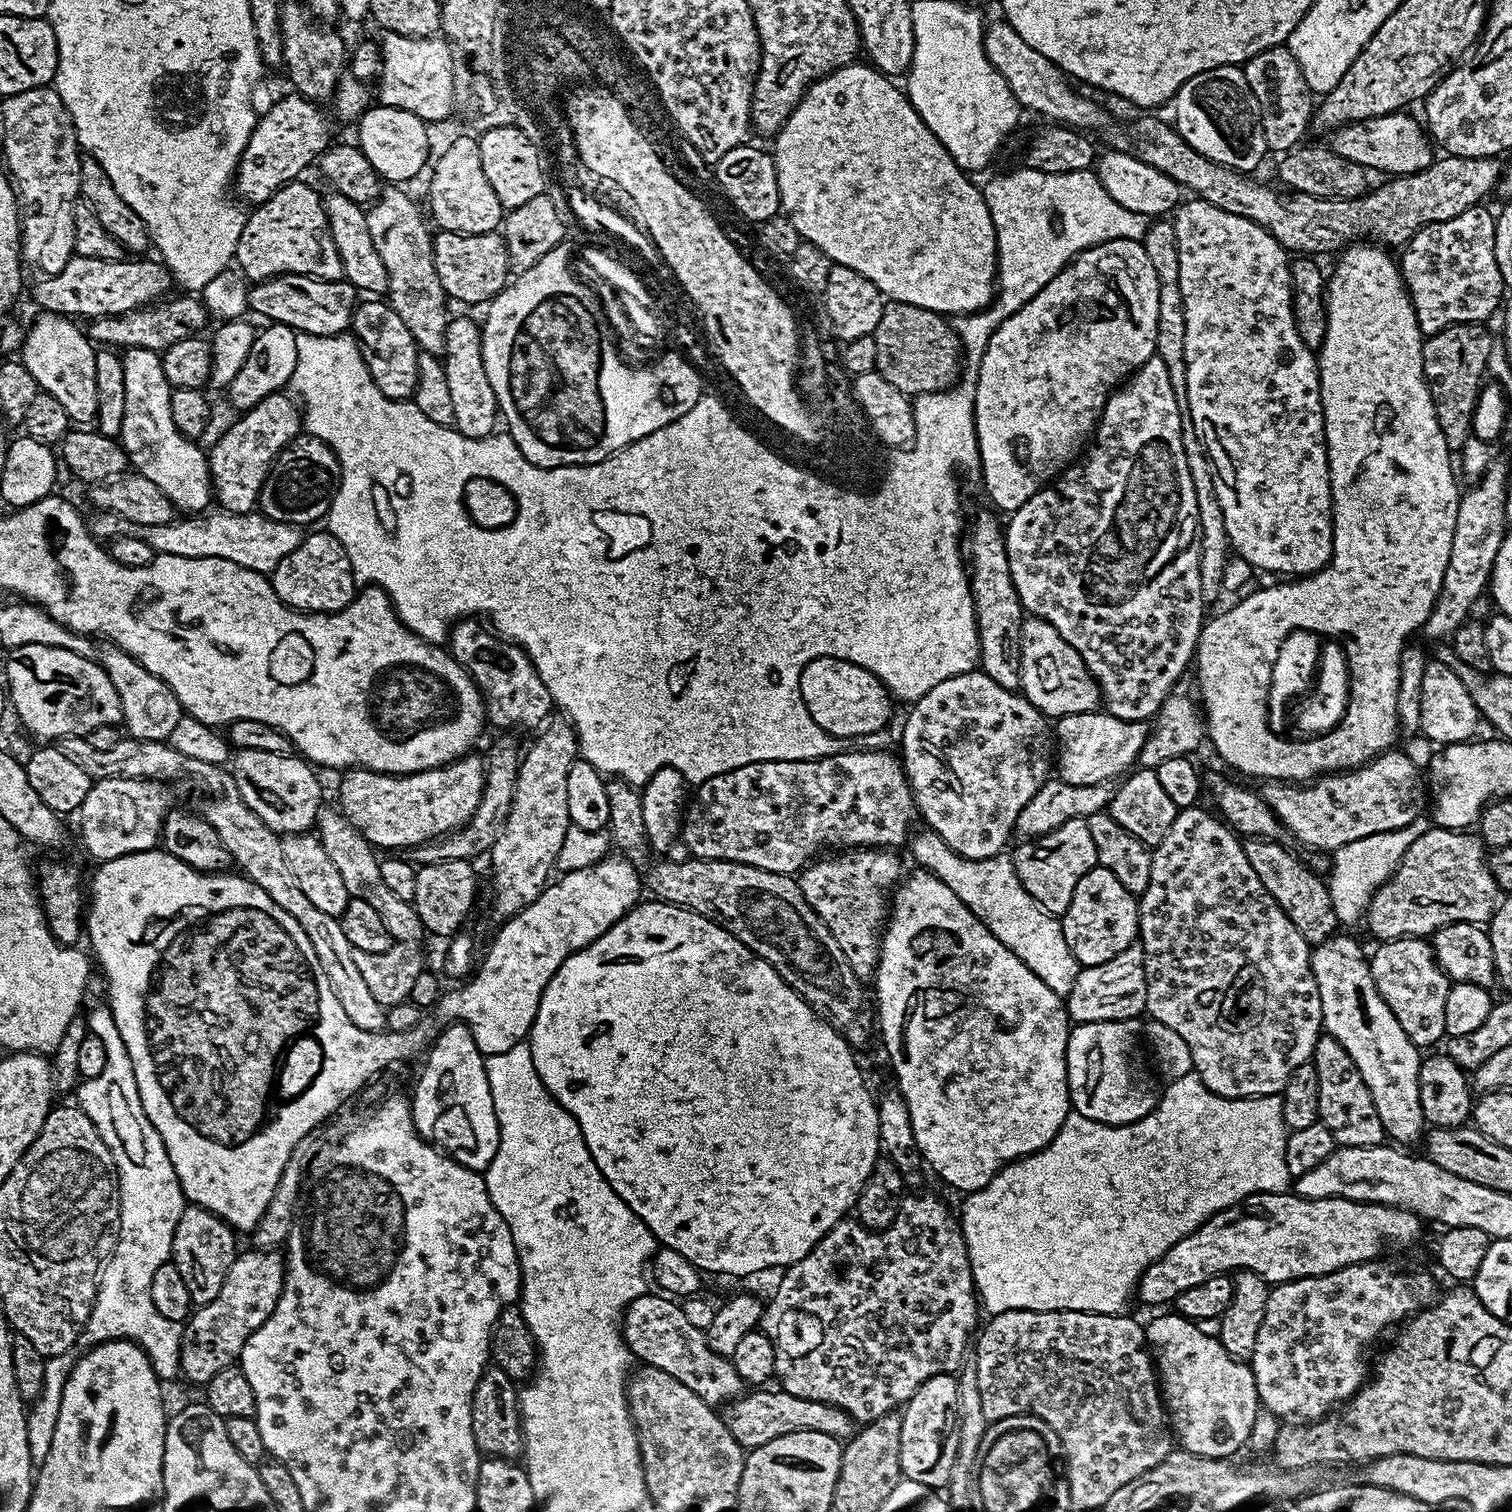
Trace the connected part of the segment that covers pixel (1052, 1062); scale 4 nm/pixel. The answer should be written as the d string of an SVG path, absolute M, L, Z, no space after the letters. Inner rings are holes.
M916 870L916 873L907 880L908 877L895 889L894 895L891 897L890 915L880 937L880 961L876 964L876 975L874 977L874 985L876 984L874 1004L878 1009L878 1036L879 1039L880 1036L884 1039L884 1048L888 1051L888 1060L892 1063L892 1072L896 1075L896 1080L894 1080L895 1087L899 1088L903 1094L906 1106L910 1110L910 1122L914 1126L914 1138L916 1139L916 1145L921 1156L924 1157L925 1165L931 1171L933 1168L950 1187L957 1188L960 1194L977 1192L982 1186L989 1184L1005 1164L1010 1164L1013 1160L1022 1160L1025 1156L1044 1149L1052 1141L1054 1134L1058 1134L1062 1122L1067 1118L1070 1111L1070 1101L1068 1099L1068 1063L1066 1062L1066 1050L1068 1049L1070 1017L1065 1001L1058 994L1054 994L1054 990L1050 990L1050 986L1046 986L1046 982L1042 982L1042 978L1038 978L1038 974L1034 974L1034 970L1030 970L1030 966L1026 966L1026 962L1022 962L1022 958L1018 958L1006 946L1002 946L1002 942L998 942L998 938L994 938L991 930L968 909L968 906L962 902L962 898L958 898L958 894L954 894L954 890L950 890L950 886L946 886L946 882L942 882L936 877L935 872Z

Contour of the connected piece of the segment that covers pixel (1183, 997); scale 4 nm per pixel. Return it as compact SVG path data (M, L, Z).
M1193 806L1179 809L1178 815L1170 826L1166 838L1155 845L1150 866L1150 886L1138 898L1140 910L1140 931L1138 943L1144 950L1144 969L1146 970L1146 1012L1151 1019L1162 1022L1162 1026L1170 1026L1190 1046L1192 1066L1200 1081L1210 1091L1231 1100L1250 1100L1253 1096L1275 1096L1283 1093L1286 1078L1298 1066L1309 1063L1316 1043L1322 1035L1322 998L1318 994L1318 982L1312 973L1312 948L1298 934L1298 926L1290 922L1290 918L1274 902L1272 895L1258 882L1258 874L1254 874L1254 866L1250 866L1250 858L1246 858L1244 845L1223 819L1217 818L1211 811Z

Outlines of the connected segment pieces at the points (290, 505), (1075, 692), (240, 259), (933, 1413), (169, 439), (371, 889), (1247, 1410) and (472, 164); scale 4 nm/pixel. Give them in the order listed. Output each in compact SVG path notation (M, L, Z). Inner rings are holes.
M301 434L299 436L295 436L284 449L280 451L278 454L278 458L273 460L272 469L268 472L268 477L266 478L266 482L262 486L262 490L260 491L260 499L258 501L259 511L263 512L264 515L269 516L270 518L274 518L274 522L286 522L287 524L295 524L297 526L305 526L304 524L312 524L315 520L323 521L325 517L328 515L328 511L330 510L330 506L332 505L332 499L334 498L334 494L340 488L340 463L338 462L338 458L334 454L334 450L328 445L326 442L322 442L316 436L310 436L307 434Z
M1028 616L1020 635L1022 670L1019 691L1032 705L1048 718L1097 711L1102 704L1100 683L1092 677L1086 662L1050 622L1037 616Z
M293 182L282 186L269 200L255 205L247 213L234 257L235 267L246 281L271 280L274 276L344 279L342 258L338 258L338 250L330 234L321 193L316 193L304 183Z
M943 1372L934 1378L926 1378L926 1382L918 1386L918 1390L902 1408L901 1477L918 1482L929 1490L947 1489L958 1454L959 1432L957 1377Z
M145 348L123 349L120 361L122 362L122 374L126 381L126 414L122 418L119 441L124 445L124 451L128 453L128 463L142 478L148 478L150 482L158 486L159 490L175 509L186 510L187 513L205 511L212 500L212 475L208 472L208 457L205 449L199 448L199 443L193 442L184 436L174 426L174 418L170 414L170 398L172 397L172 385L168 383L166 374L162 370L160 361L161 353L151 352Z
M322 806L315 825L323 849L326 850L326 854L341 874L349 897L369 903L381 915L382 922L385 923L386 930L389 931L395 943L419 945L420 940L425 939L426 933L424 923L418 918L415 905L395 897L387 889L386 882L382 879L380 860L378 856L375 856L377 853L373 845L360 832L354 830L352 824L345 819L339 809L332 808Z
M1179 1314L1171 1315L1156 1316L1147 1321L1144 1338L1158 1373L1158 1387L1167 1411L1173 1421L1180 1420L1180 1425L1174 1428L1175 1439L1179 1447L1190 1454L1215 1460L1235 1457L1235 1452L1247 1445L1256 1411L1262 1406L1252 1369L1245 1361L1228 1353L1217 1337L1202 1334L1195 1322Z
M461 134L450 150L437 164L430 168L430 190L426 204L432 207L431 219L436 219L435 227L445 232L466 234L486 234L501 227L506 209L498 202L490 181L482 170L480 141L475 135Z

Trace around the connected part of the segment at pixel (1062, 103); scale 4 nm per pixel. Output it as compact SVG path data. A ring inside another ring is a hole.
M999 19L993 24L991 21L985 27L986 58L990 58L994 70L998 70L998 74L1002 74L1002 78L1006 78L1006 86L1010 86L1021 109L1028 111L1029 108L1032 112L1041 112L1046 118L1045 121L1063 124L1077 130L1107 128L1110 123L1107 110L1100 108L1098 101L1091 100L1090 97L1083 96L1080 92L1075 92L1071 88L1073 85L1070 83L1069 77L1058 65L1050 62L1050 58L1046 58L1046 54L1038 54L1038 50L1034 50L1034 46L1030 46L1030 42L1026 42L1026 38L1022 38L1018 34L1018 30L1014 30L1014 26L1008 24L1007 19Z

